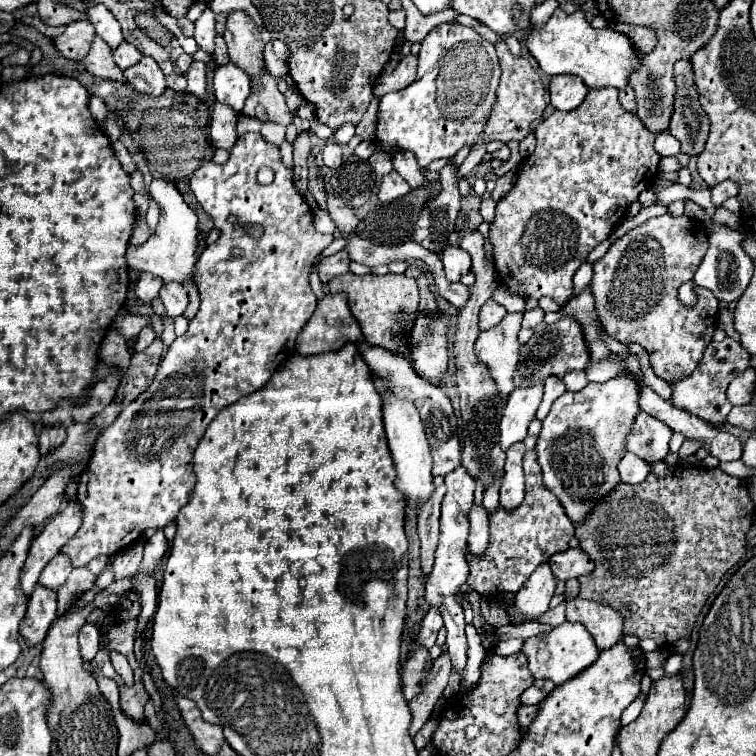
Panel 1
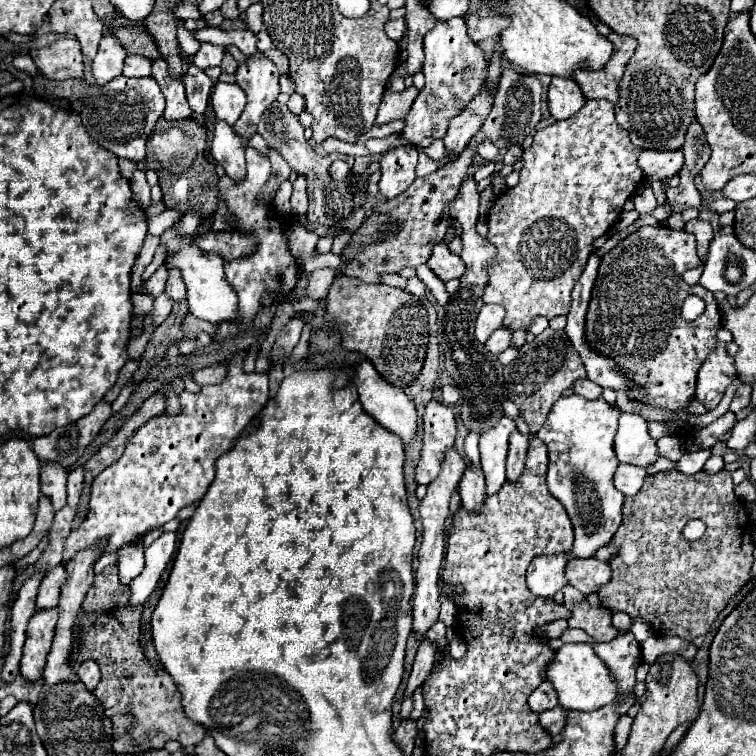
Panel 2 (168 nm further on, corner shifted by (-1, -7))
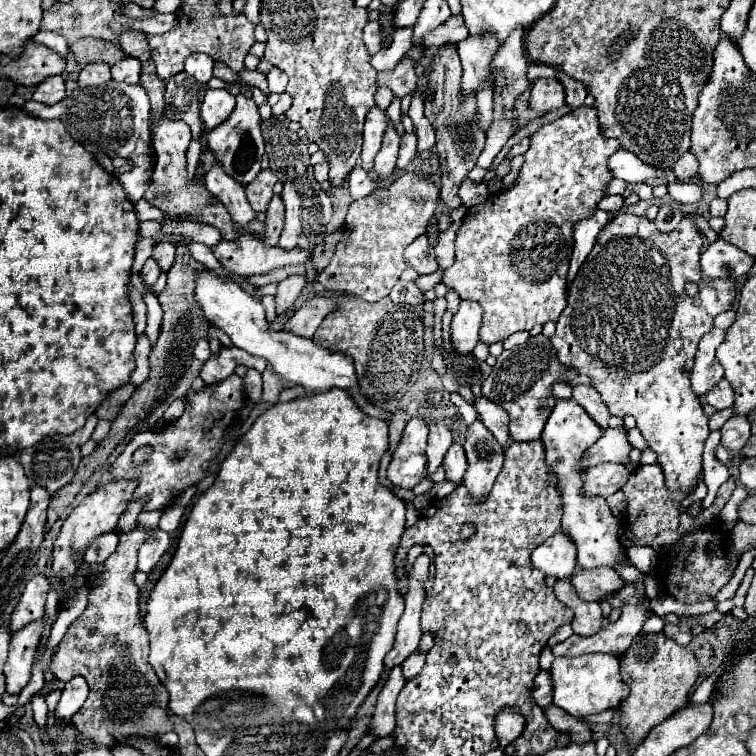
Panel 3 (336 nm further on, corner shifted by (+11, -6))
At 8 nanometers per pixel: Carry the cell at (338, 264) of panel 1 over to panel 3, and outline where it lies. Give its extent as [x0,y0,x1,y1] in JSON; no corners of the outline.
[274,275,304,315]

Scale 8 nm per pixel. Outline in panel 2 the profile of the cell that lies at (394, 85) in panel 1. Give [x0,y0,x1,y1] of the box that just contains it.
[376,86,418,124]

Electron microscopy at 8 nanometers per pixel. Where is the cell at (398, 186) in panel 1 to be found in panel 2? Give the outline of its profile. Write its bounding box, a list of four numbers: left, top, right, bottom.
[380,144,418,200]

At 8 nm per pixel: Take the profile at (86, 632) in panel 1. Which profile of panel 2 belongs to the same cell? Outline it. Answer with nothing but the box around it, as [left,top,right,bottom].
[78,660,100,690]

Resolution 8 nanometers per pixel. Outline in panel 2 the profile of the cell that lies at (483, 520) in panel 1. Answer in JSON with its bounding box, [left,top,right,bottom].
[460,468,484,512]

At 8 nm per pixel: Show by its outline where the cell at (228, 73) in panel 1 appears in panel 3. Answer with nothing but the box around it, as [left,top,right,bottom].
[202,89,234,129]

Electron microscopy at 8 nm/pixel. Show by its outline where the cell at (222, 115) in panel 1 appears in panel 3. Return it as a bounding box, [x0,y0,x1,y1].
[204,163,256,233]

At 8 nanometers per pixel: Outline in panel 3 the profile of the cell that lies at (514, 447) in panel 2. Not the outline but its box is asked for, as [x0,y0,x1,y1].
[472,397,508,447]

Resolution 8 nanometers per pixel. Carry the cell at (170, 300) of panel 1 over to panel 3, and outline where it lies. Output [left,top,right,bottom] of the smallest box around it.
[152,241,176,273]

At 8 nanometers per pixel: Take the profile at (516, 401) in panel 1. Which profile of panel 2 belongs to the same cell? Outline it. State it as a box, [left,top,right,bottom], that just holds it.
[480,418,518,492]

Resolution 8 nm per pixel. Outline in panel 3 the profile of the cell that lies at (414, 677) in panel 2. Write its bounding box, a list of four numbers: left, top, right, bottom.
[368,667,404,737]

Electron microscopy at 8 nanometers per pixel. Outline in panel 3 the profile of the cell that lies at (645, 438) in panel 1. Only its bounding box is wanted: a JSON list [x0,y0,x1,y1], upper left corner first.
[580,429,632,469]

